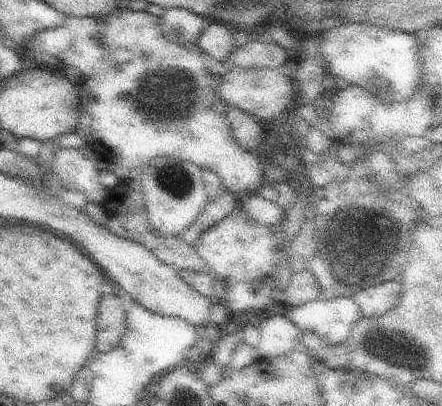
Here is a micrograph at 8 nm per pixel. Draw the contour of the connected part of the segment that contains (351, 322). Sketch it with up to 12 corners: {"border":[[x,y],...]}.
{"border":[[344,296],[312,300],[286,317],[300,333],[346,342],[364,317]]}

